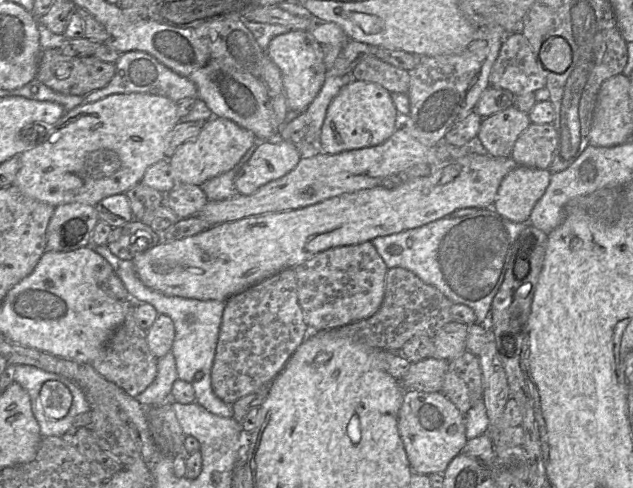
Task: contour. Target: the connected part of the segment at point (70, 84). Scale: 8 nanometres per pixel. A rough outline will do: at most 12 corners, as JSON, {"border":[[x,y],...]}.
{"border":[[43,49],[36,78],[82,96],[106,86],[115,65]]}

